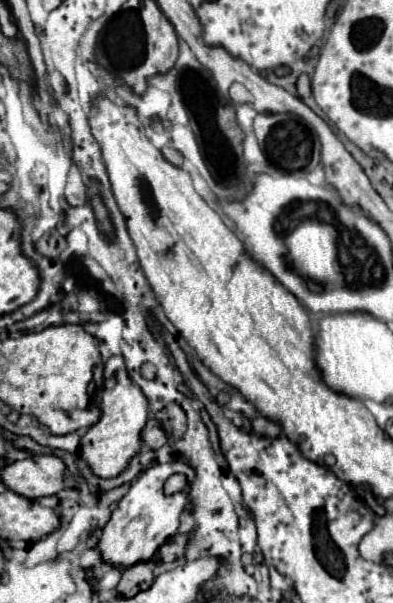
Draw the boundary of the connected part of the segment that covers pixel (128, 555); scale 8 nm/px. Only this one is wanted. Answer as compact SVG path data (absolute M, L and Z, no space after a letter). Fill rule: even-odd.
M173 460L169 464L153 464L147 470L143 470L139 474L137 482L121 498L117 510L111 514L111 520L103 528L101 540L97 544L97 548L103 554L103 560L109 564L119 564L123 568L129 568L137 562L153 560L157 550L177 532L177 528L181 524L179 516L187 508L189 486L193 480L195 480L195 470L183 460ZM171 474L185 474L187 486L185 486L185 490L167 496L163 492L163 484Z

